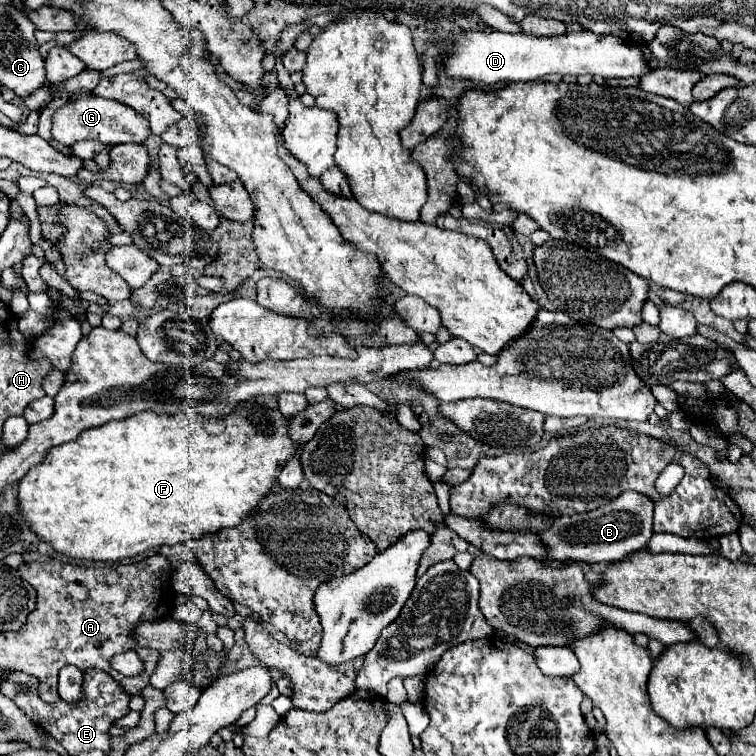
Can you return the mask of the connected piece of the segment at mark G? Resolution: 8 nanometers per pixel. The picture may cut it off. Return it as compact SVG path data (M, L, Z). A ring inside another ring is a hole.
M86 95L72 99L52 115L52 137L64 145L72 145L82 139L96 139L100 143L118 145L118 143L144 143L150 135L148 121L134 109L114 99L104 99L96 95Z

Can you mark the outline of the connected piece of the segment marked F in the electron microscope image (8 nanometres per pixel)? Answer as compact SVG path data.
M254 399L238 403L236 411L226 417L204 417L200 413L176 413L176 415L138 413L128 419L110 421L102 427L82 431L76 441L50 449L46 459L40 465L36 465L34 469L30 469L20 481L20 491L18 491L20 511L42 541L48 541L56 551L76 557L76 559L118 561L118 559L126 559L126 557L144 553L146 549L154 549L154 547L162 547L162 545L178 545L178 543L186 543L192 539L200 539L204 535L218 533L220 529L236 527L246 517L246 513L250 513L260 503L260 499L270 493L270 489L276 483L278 473L282 471L282 465L286 465L286 461L290 461L300 449L298 443L290 439L288 425L290 425L288 415L282 415L278 409L270 409Z

